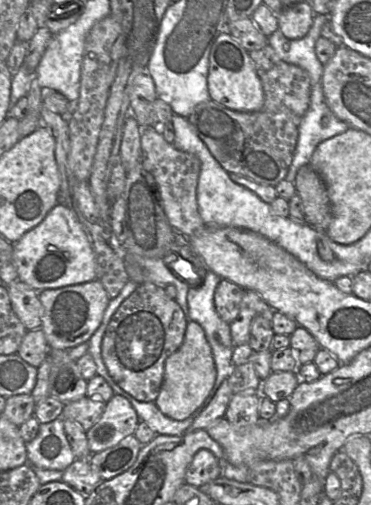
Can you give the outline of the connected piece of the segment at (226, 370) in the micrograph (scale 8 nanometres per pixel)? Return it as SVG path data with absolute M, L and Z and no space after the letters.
M208 270L203 283L198 287L190 287L187 292L188 319L198 323L210 345L213 355L216 379L210 394L205 398L198 409L206 402L209 404L223 381L231 374L233 369L230 326L218 315L213 296L215 288L222 278Z

